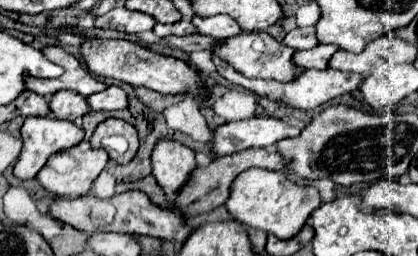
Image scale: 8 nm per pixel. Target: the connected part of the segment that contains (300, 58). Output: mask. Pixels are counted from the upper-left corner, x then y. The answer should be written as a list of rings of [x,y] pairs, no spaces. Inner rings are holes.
[[[318,44],[316,48],[296,52],[294,54],[294,62],[300,68],[318,68],[318,70],[322,70],[322,68],[328,68],[328,60],[338,50],[340,48],[338,46],[332,46],[332,44]]]

